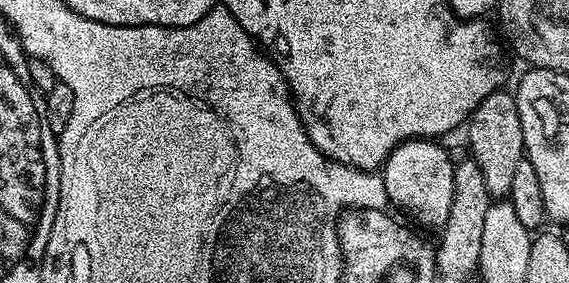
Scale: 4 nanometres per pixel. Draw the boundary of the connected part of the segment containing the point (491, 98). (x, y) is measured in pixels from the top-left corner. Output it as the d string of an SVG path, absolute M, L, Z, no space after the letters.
M505 90L492 91L467 120L468 154L479 165L479 170L483 173L483 182L486 183L490 196L497 201L508 196L511 184L515 181L515 169L525 153L521 109L517 106L517 96L512 90Z

